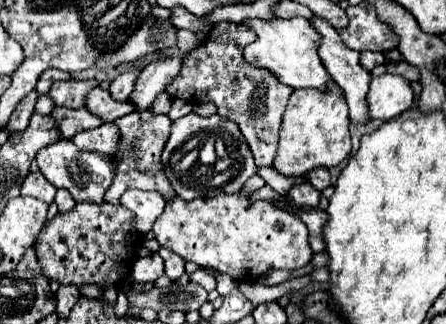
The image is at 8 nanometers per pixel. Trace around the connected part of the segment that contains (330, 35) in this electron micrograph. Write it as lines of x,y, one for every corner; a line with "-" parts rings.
313,16
313,18
311,18
311,26
313,26
315,32
321,36
321,42
319,42
319,48
317,48
319,58
321,58
323,66
325,66
325,70
329,72
329,76
335,80
335,84
341,86
341,90
343,90
343,94
345,94
345,100
347,100
347,104
349,104
351,122
369,122
369,112
367,112
367,102
365,102
365,98
367,98
367,92
369,92
371,74
359,64
359,54
357,54
355,50
349,50
349,48
341,42
337,30
335,30
329,22
325,22
323,18

